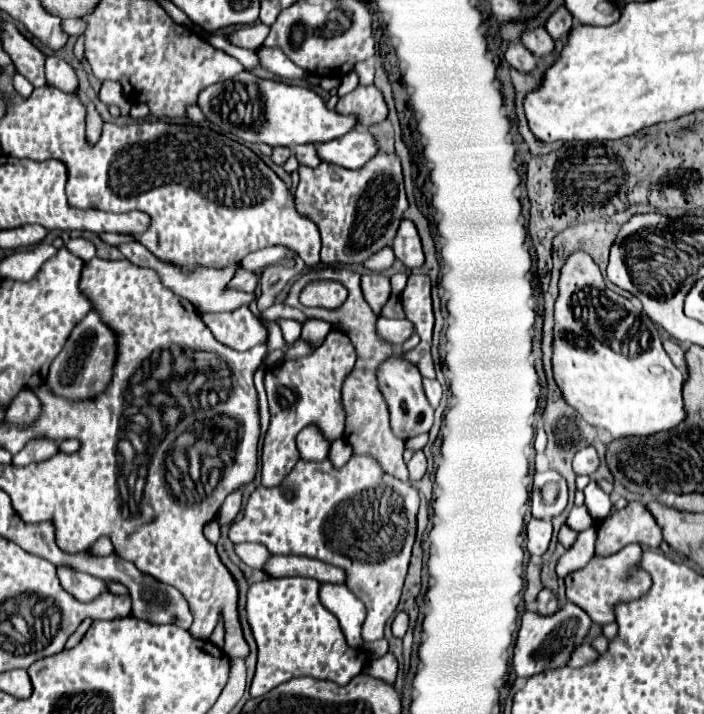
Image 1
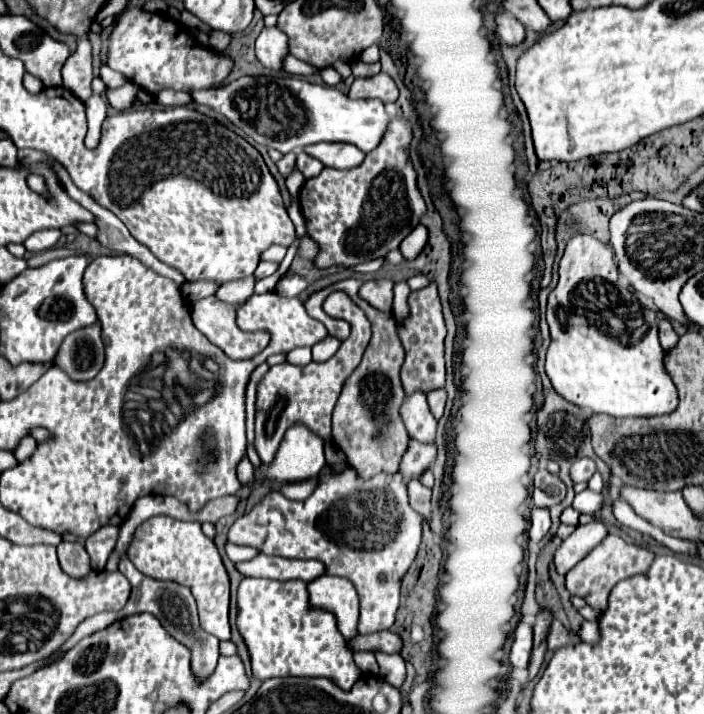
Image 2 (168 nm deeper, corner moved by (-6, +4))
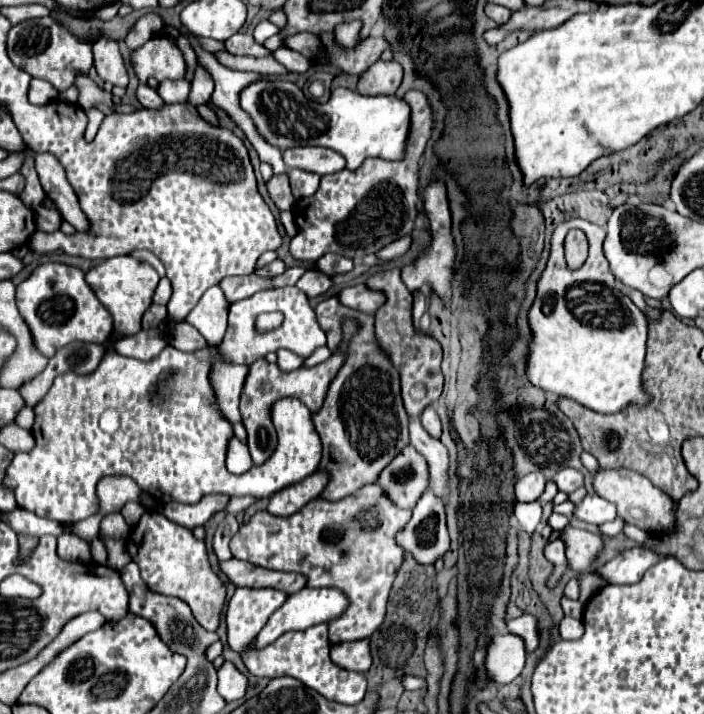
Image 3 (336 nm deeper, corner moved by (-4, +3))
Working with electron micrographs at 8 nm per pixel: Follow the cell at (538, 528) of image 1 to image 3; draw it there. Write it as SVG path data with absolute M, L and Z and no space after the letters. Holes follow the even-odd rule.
M533 501L533 503L515 503L515 519L519 521L519 527L525 531L525 533L533 533L537 531L539 527L539 521L541 521L541 503Z

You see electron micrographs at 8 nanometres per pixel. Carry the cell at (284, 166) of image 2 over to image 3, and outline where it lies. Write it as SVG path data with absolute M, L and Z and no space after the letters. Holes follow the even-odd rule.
M271 177L271 181L267 183L267 191L279 211L289 211L293 207L295 197L289 187L289 177Z

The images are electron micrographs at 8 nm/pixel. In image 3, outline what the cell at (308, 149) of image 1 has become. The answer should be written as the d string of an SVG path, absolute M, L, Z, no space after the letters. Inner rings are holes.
M291 169L289 181L291 181L291 189L293 189L295 199L311 197L319 187L319 179L321 177L317 177L315 173L301 173L299 169Z

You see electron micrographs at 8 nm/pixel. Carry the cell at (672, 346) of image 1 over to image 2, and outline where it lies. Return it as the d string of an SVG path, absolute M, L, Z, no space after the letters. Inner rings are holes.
M667 318L659 320L659 340L661 340L661 346L663 346L665 352L669 352L671 348L675 348L675 344L679 340L677 332L673 330L673 326L671 326L671 322Z

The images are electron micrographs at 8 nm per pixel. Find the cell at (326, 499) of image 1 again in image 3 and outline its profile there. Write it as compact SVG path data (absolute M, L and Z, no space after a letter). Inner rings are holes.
M371 483L341 501L313 499L289 517L259 511L249 523L239 527L231 539L231 553L235 559L249 561L263 569L301 573L311 589L335 587L343 591L349 605L339 617L327 621L329 643L351 643L367 639L385 617L389 589L405 555L395 543L395 535L407 525L409 515L411 511L391 505L385 491ZM373 597L375 607L369 607Z

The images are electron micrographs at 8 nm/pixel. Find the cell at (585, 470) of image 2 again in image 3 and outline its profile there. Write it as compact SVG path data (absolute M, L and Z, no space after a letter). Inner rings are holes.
M561 469L551 477L551 481L557 485L559 491L573 493L575 489L579 489L583 485L583 475L575 469Z

